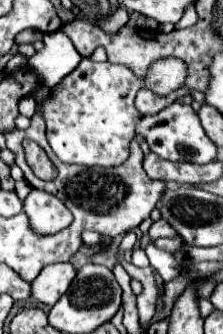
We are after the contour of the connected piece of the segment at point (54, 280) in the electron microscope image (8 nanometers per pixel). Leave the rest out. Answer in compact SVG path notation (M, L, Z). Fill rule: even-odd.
M55 263L55 265L43 267L37 279L31 281L33 297L45 305L55 305L59 297L69 289L75 275L77 275L77 269L71 263Z

